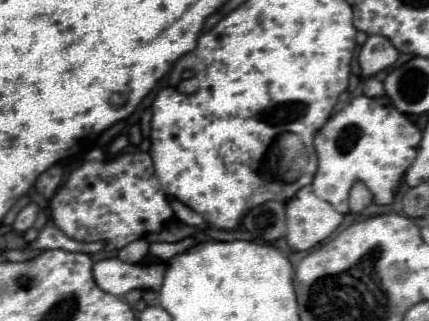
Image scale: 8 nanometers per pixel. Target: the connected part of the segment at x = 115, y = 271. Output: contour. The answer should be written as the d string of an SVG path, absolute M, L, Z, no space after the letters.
M118 257L102 259L94 263L94 281L102 291L118 297L132 289L158 291L162 287L160 263L124 263Z

